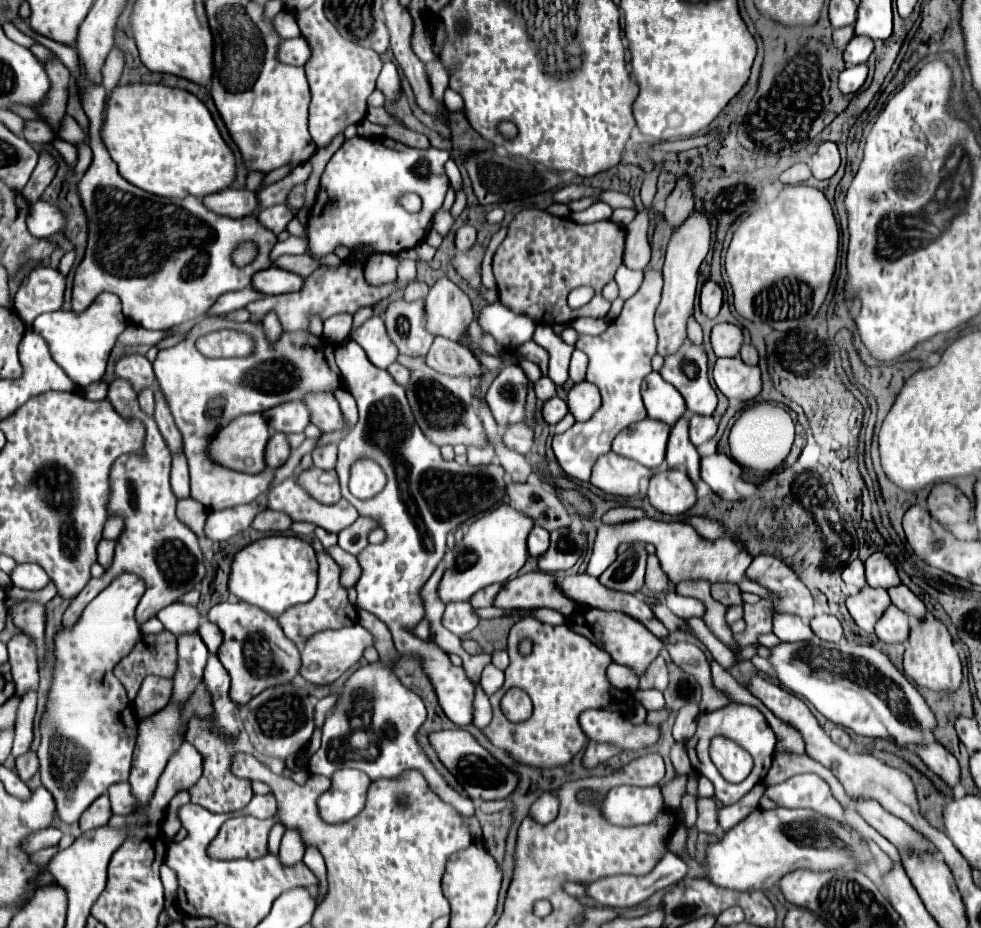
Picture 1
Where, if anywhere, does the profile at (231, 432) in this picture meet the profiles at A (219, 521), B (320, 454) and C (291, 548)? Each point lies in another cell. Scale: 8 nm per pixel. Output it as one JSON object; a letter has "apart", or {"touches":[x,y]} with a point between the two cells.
{"A":"apart","B":"apart","C":"apart"}

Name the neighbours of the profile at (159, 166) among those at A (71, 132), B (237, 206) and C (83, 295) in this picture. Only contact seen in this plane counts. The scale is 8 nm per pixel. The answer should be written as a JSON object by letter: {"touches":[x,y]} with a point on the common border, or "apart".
{"A":"apart","B":{"touches":[214,193]},"C":{"touches":[120,173]}}

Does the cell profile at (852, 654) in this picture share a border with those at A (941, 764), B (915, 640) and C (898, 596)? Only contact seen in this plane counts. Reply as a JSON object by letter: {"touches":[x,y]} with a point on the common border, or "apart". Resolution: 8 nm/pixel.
{"A":{"touches":[925,742]},"B":{"touches":[911,680]},"C":"apart"}

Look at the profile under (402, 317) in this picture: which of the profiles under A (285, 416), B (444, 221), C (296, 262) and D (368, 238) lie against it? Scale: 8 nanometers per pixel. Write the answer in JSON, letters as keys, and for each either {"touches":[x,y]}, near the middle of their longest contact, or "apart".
{"A":"apart","B":"apart","C":"apart","D":"apart"}

